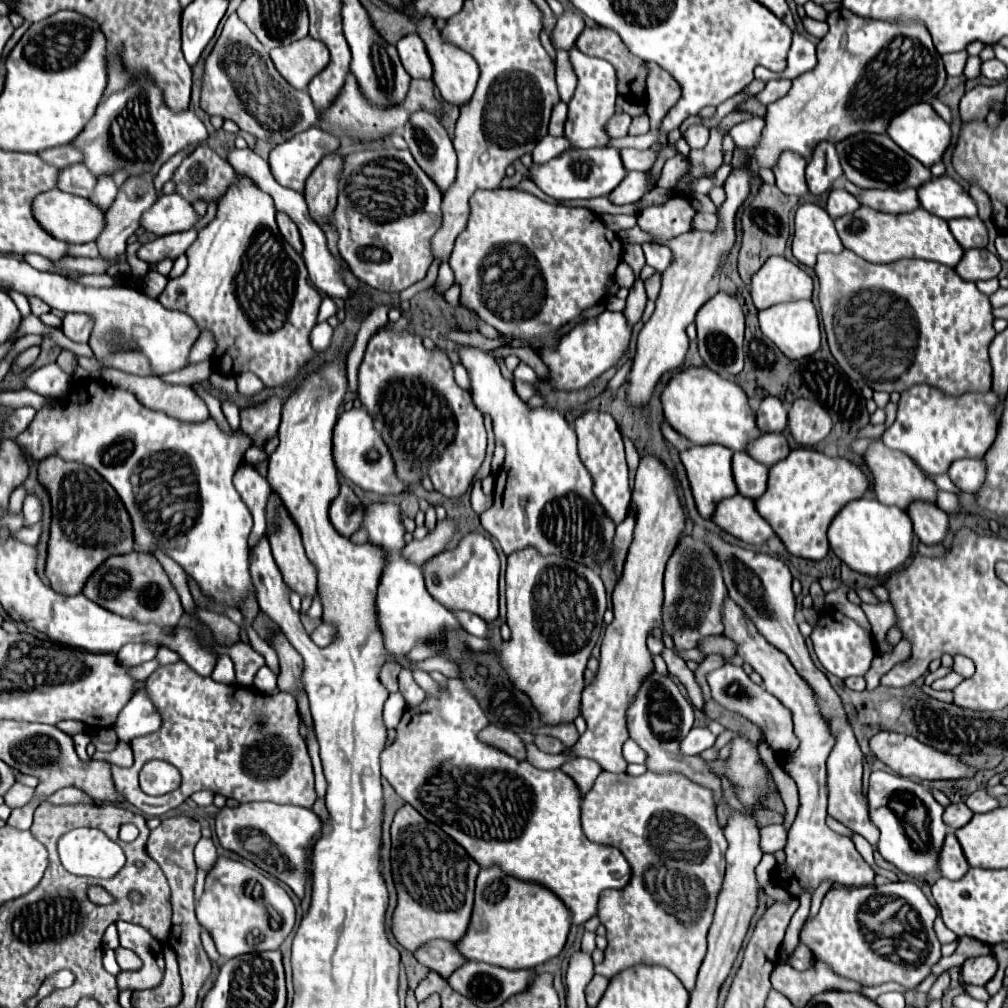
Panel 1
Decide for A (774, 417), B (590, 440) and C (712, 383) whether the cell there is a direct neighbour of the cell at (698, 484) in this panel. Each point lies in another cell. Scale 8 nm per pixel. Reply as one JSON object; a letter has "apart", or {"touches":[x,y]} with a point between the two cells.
{"A":"apart","B":"apart","C":{"touches":[713,443]}}

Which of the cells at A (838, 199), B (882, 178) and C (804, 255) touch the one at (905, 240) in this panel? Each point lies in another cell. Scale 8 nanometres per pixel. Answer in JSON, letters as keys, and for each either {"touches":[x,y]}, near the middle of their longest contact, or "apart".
{"A":{"touches":[848,213]},"B":"apart","C":{"touches":[838,235]}}

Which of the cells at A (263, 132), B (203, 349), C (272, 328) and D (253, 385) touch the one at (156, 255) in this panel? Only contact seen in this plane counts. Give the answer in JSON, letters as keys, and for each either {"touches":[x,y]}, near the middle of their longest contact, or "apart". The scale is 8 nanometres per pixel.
{"A":"apart","B":"apart","C":{"touches":[191,243]},"D":"apart"}

